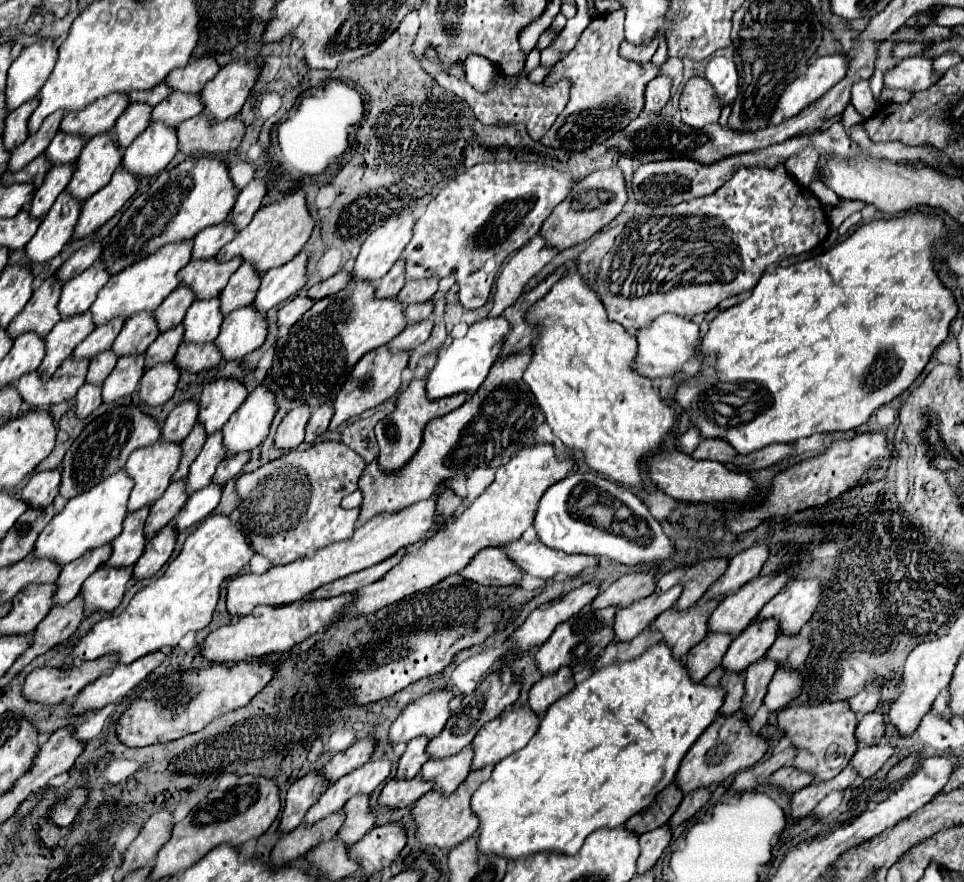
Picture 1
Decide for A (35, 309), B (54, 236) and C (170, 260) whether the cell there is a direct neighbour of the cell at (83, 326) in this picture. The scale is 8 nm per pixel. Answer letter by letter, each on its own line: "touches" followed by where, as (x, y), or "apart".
A: touches (52, 328)
B: apart
C: touches (91, 319)

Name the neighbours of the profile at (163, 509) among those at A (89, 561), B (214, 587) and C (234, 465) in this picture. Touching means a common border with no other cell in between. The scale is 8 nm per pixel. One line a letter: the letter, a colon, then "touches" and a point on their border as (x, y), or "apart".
A: apart
B: apart
C: apart

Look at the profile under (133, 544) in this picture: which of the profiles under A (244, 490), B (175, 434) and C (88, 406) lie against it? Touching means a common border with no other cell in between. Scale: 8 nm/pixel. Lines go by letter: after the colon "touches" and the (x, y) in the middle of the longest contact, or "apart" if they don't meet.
A: apart
B: apart
C: apart

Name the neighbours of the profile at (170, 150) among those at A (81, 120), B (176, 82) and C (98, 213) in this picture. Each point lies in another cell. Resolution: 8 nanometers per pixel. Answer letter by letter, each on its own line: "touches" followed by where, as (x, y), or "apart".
A: apart
B: apart
C: touches (129, 172)

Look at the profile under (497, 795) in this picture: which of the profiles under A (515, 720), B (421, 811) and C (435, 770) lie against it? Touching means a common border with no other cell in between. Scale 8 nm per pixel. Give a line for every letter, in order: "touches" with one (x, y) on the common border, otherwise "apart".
A: touches (521, 747)
B: touches (470, 800)
C: apart

